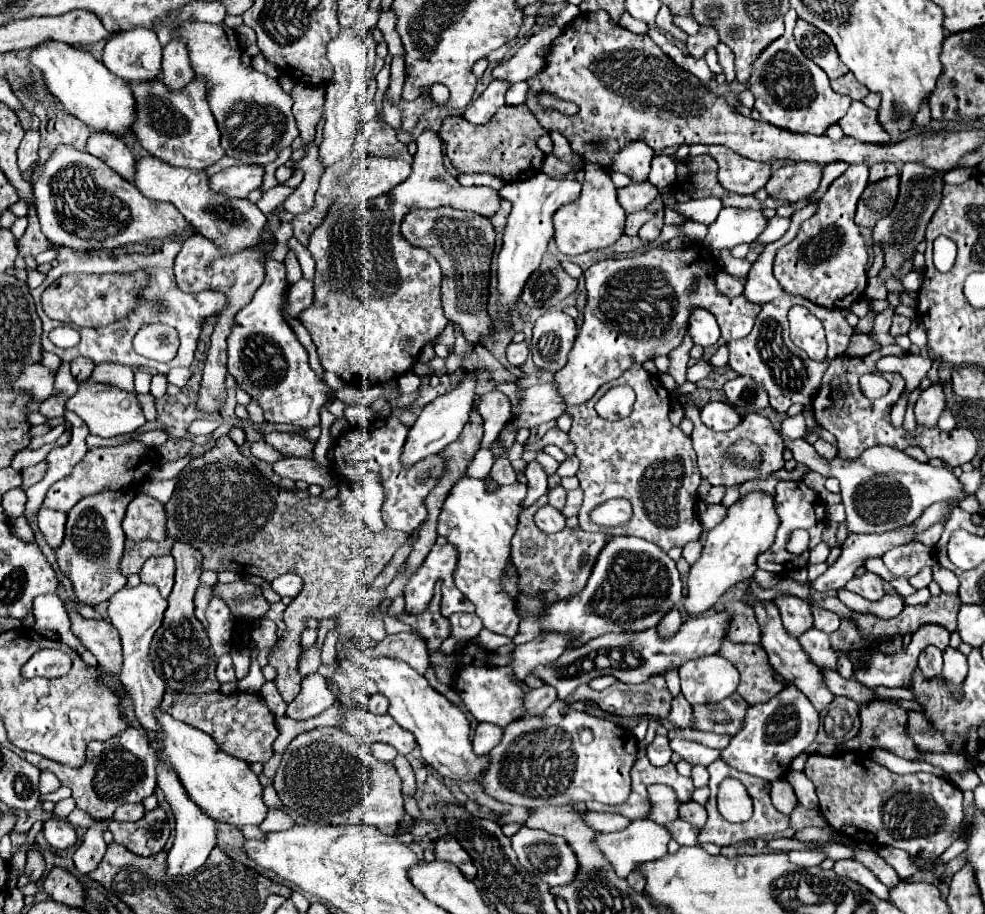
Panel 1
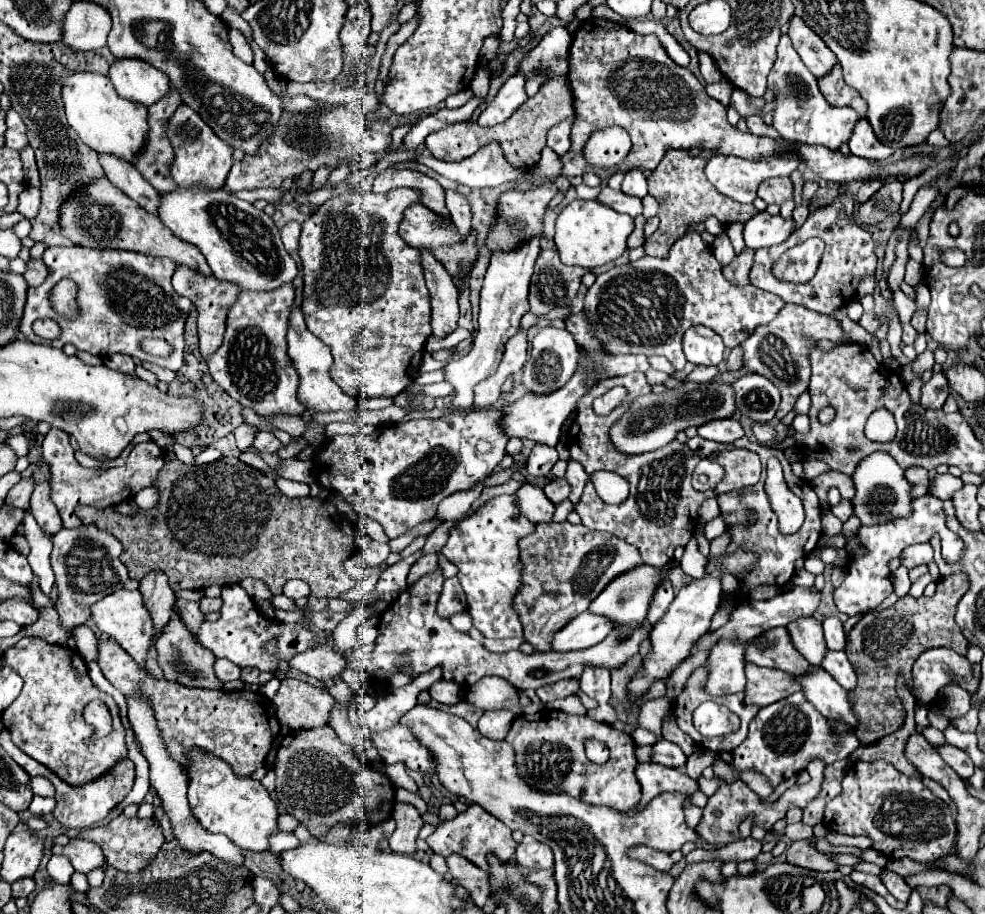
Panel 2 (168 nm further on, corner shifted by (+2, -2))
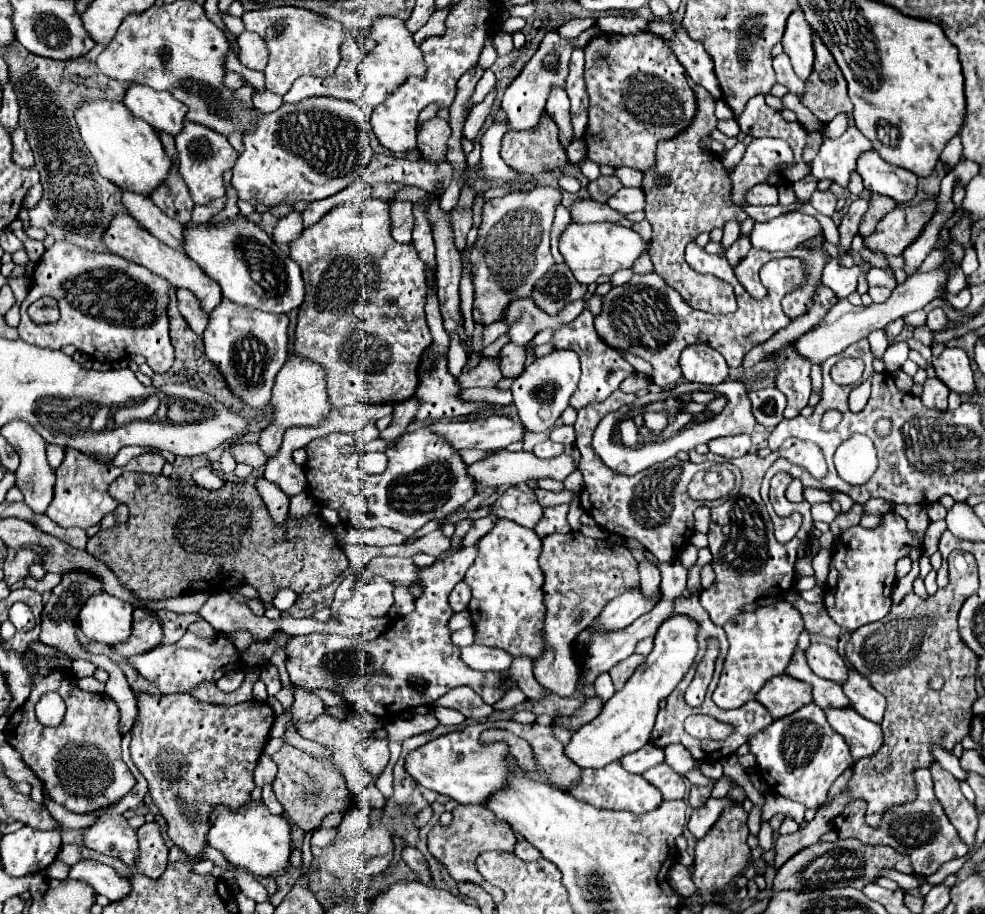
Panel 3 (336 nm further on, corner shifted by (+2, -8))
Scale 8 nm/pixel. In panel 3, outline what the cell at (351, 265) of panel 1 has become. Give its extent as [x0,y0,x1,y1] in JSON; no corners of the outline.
[293,198,433,408]

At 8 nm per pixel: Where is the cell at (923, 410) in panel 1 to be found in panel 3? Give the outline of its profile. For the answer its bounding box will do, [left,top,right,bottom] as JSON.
[921,378,949,410]

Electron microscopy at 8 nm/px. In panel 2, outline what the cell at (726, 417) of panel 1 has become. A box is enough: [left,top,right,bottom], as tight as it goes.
[697,418,743,444]

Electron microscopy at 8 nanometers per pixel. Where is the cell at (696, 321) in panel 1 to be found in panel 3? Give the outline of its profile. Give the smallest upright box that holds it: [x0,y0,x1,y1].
[681,344,729,384]

